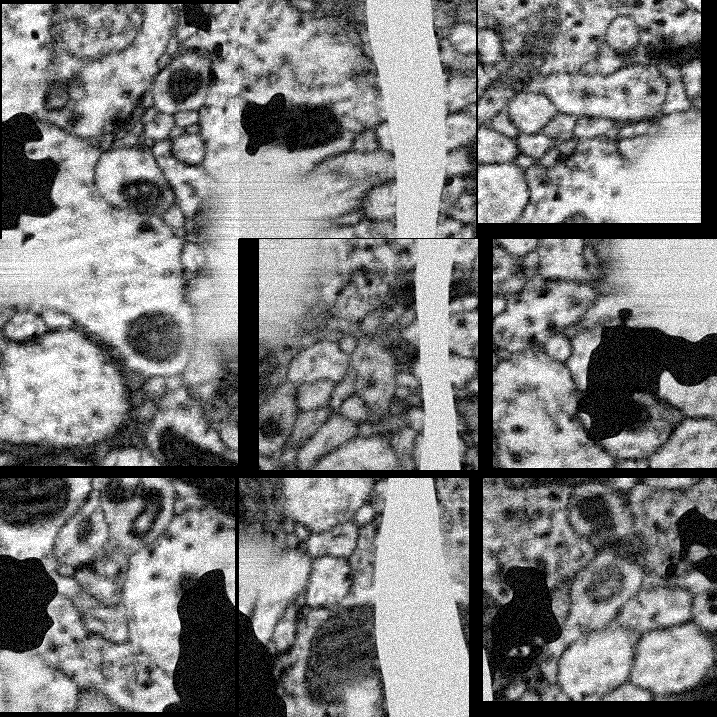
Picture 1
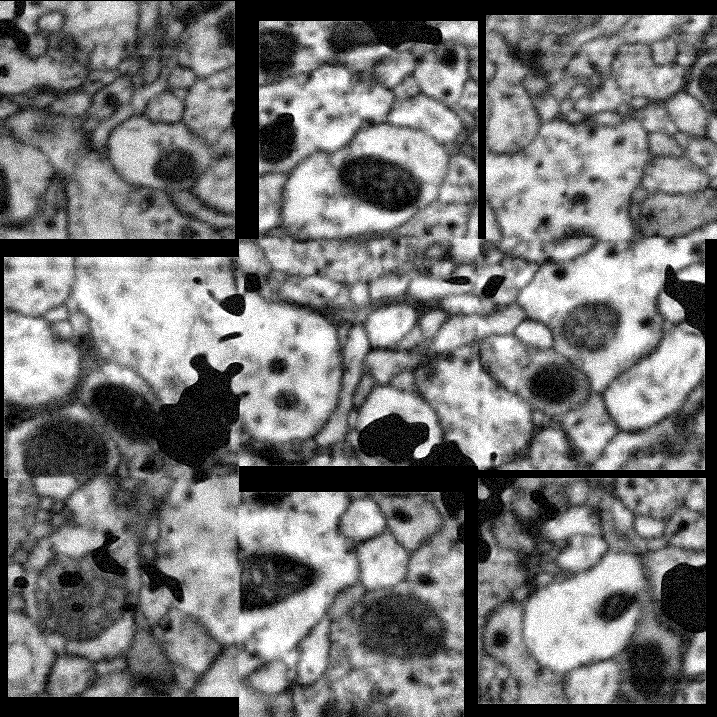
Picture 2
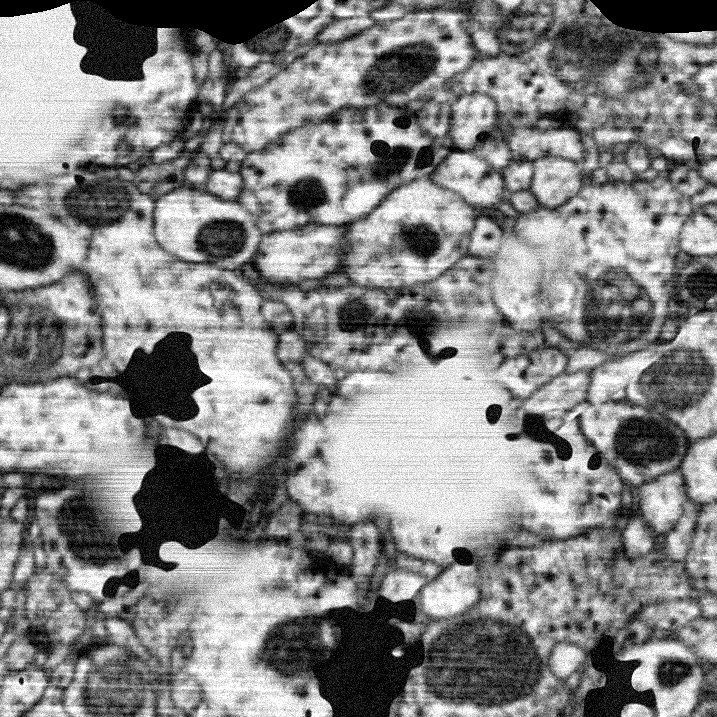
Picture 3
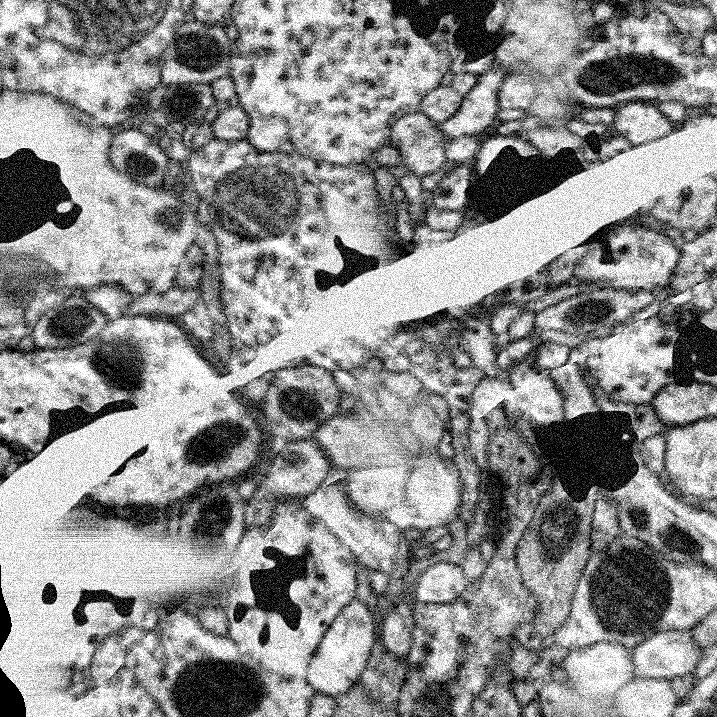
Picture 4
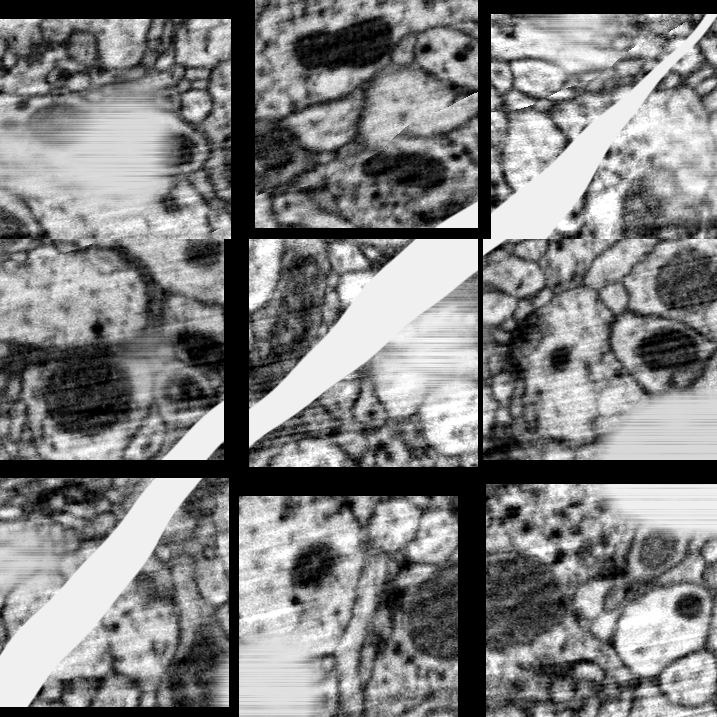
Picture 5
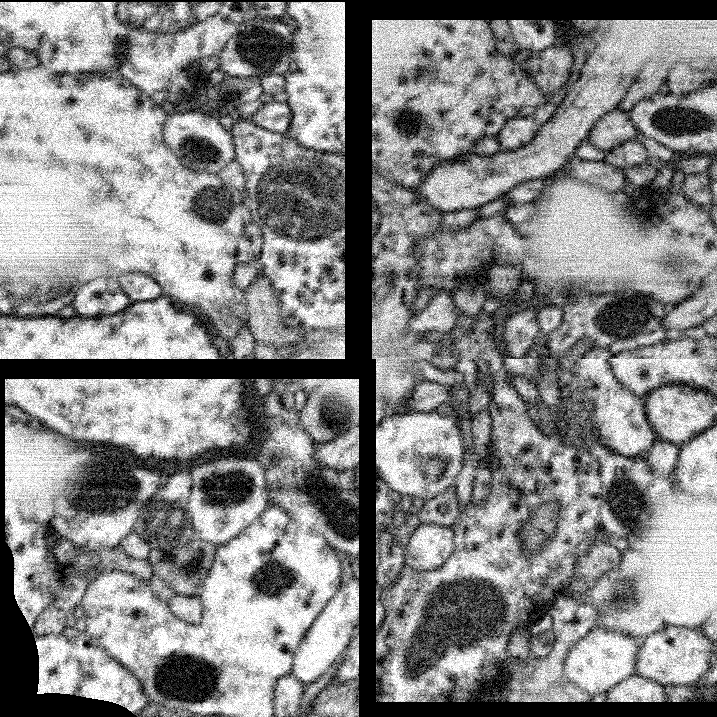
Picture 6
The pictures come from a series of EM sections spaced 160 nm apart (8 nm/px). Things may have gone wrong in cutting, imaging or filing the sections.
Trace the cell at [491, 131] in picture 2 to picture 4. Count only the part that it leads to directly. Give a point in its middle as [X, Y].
[519, 90]

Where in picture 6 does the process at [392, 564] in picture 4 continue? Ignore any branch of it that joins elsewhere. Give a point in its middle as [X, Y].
[319, 499]

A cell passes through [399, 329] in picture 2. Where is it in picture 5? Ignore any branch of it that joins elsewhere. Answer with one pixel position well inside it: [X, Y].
[492, 307]

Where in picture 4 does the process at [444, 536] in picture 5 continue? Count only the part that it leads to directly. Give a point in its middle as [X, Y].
[444, 584]

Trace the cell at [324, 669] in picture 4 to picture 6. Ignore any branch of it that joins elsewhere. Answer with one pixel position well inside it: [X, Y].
[327, 640]

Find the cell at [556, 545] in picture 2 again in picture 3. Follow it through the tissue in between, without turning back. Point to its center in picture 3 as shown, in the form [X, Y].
[669, 615]

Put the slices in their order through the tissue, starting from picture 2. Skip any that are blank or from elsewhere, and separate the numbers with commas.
2, 3, 5, 1, 6, 4

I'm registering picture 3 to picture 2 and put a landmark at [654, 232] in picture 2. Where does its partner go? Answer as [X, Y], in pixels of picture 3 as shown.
[690, 284]

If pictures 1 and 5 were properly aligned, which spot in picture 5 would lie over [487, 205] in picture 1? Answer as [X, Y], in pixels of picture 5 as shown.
[534, 161]

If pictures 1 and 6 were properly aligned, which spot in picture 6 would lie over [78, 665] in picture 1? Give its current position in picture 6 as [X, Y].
[152, 640]

